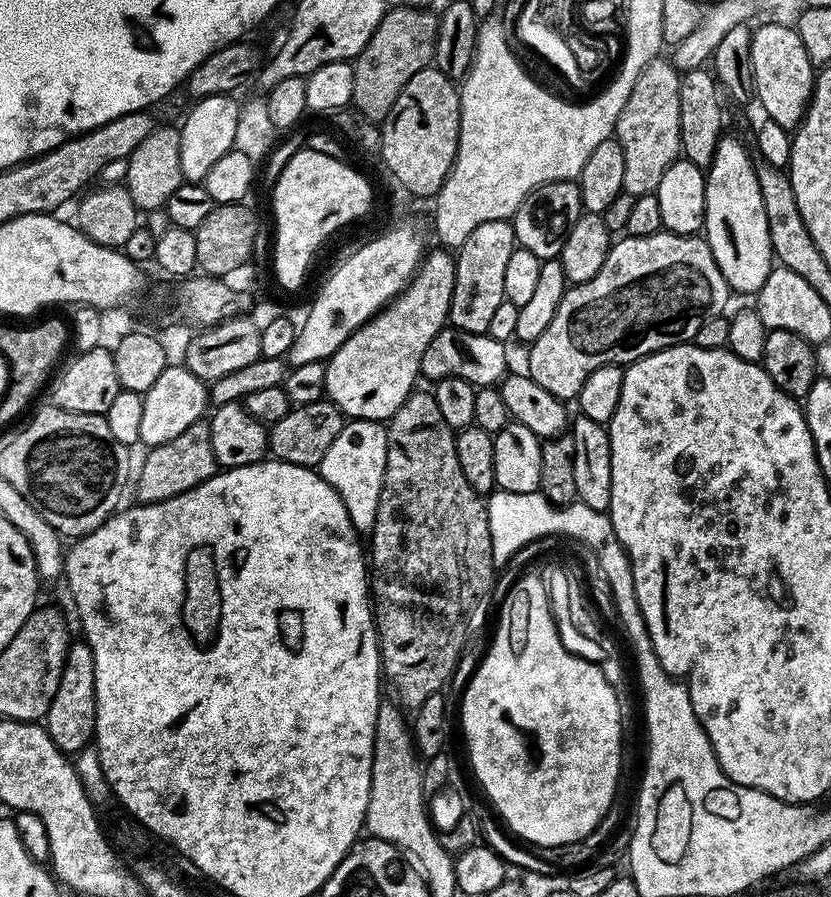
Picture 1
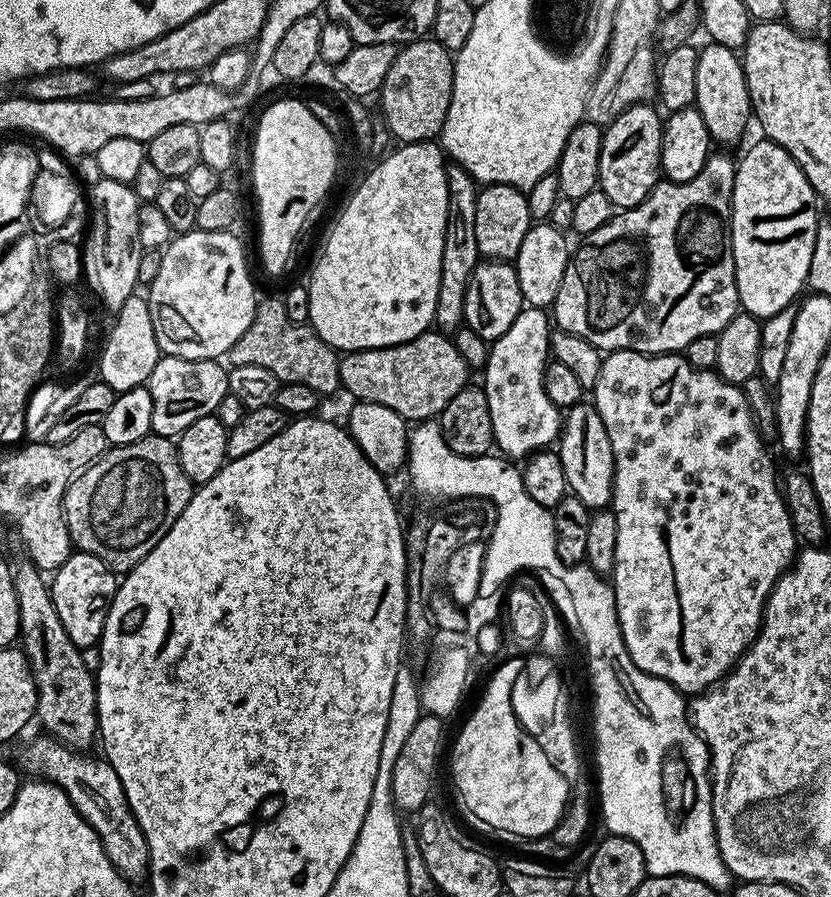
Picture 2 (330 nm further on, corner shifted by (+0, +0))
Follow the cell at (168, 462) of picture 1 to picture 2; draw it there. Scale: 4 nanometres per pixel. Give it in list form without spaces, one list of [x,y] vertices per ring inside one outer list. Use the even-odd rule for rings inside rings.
[[[149,434],[143,436],[143,438],[133,444],[109,447],[108,451],[105,452],[100,459],[93,462],[89,468],[85,468],[83,472],[77,474],[77,476],[68,483],[68,489],[64,492],[64,524],[68,527],[68,533],[70,534],[73,545],[75,545],[79,551],[94,554],[99,560],[106,562],[109,568],[115,570],[117,573],[124,574],[135,568],[136,565],[141,564],[160,543],[168,539],[168,531],[180,523],[193,491],[194,485],[192,479],[184,473],[180,465],[180,456],[176,453],[176,444],[173,443],[169,437]]]

